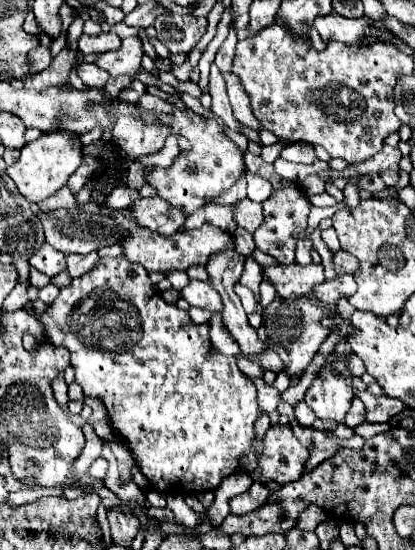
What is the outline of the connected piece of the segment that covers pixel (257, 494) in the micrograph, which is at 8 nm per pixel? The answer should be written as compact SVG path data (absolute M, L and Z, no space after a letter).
M255 481L245 493L241 493L229 501L231 513L235 513L235 515L251 513L251 511L263 507L267 503L267 497L269 497L269 489L263 483Z

